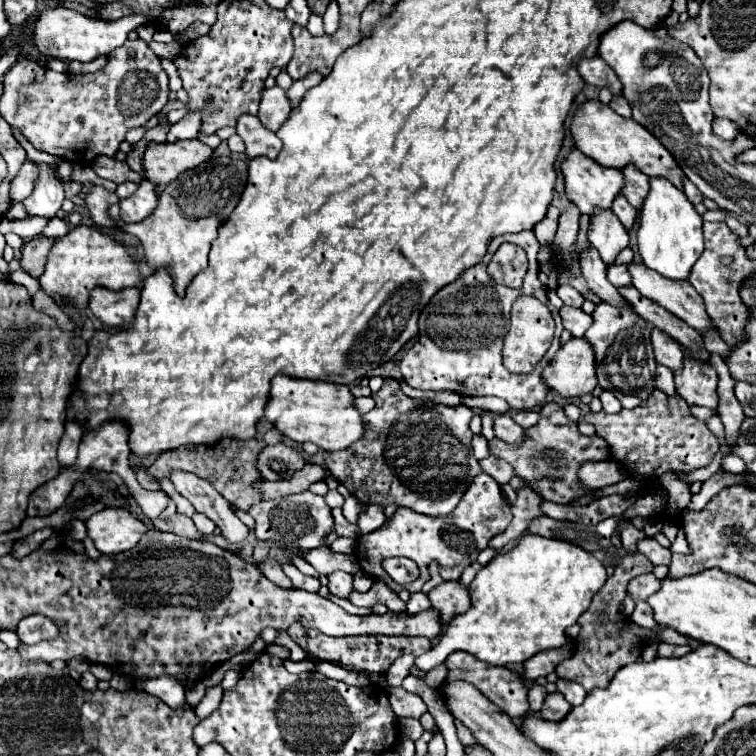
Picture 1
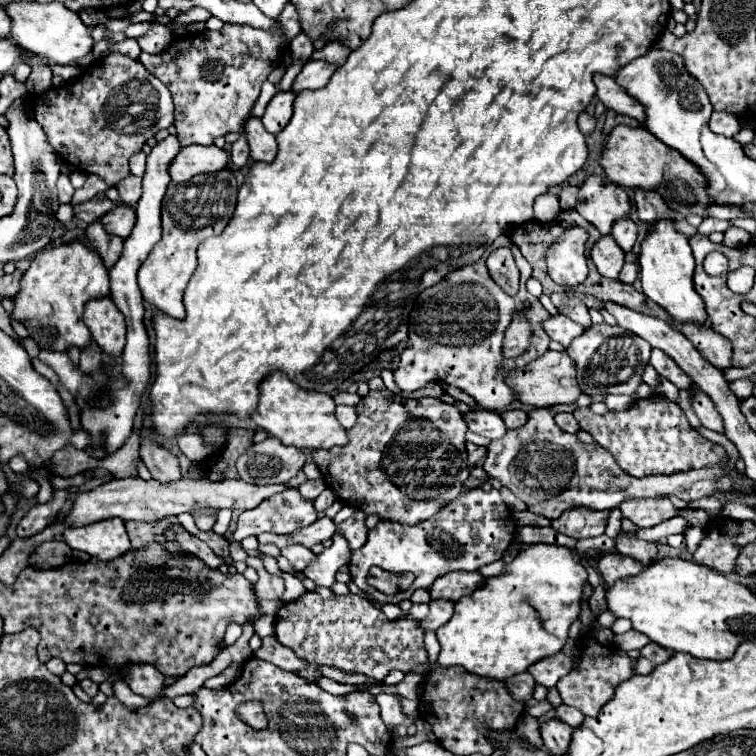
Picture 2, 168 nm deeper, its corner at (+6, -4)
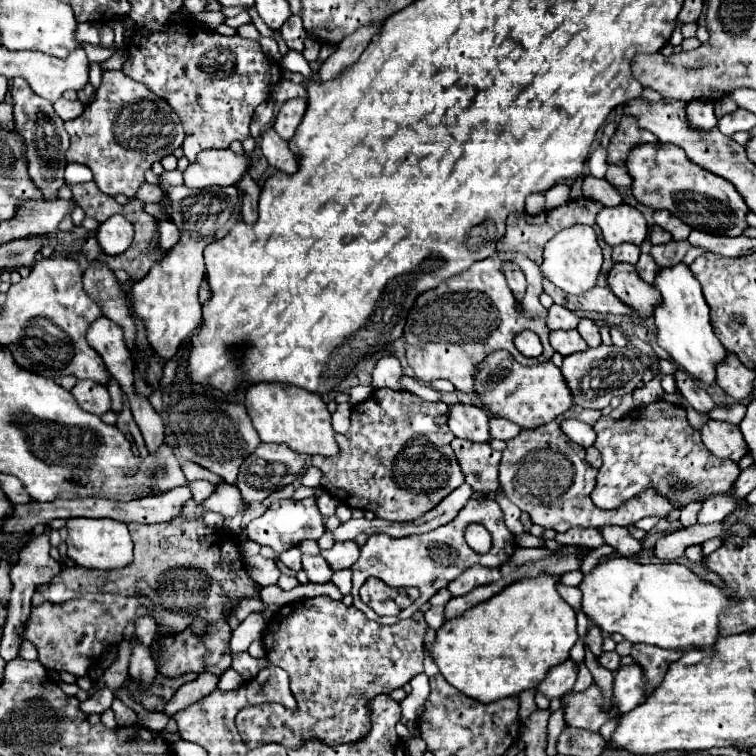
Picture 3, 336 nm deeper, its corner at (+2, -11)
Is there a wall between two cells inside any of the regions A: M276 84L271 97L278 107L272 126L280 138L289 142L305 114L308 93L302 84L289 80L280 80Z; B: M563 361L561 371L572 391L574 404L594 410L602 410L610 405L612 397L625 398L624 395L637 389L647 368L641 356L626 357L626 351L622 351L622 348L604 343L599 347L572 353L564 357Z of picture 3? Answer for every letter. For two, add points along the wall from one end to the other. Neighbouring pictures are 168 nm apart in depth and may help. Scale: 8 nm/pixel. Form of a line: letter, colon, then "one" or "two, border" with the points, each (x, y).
A: two, border (306, 98), (303, 96), (288, 98), (278, 105)
B: one

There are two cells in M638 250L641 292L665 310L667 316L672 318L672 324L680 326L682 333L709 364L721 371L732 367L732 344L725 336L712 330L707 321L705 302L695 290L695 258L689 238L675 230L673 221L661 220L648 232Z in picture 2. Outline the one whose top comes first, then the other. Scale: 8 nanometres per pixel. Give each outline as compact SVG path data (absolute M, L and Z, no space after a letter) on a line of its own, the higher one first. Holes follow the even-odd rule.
M661 220L651 232L648 232L638 250L640 251L637 263L639 263L639 279L642 284L641 292L665 310L667 316L672 318L672 324L707 325L705 302L695 290L695 279L693 279L695 258L689 238L675 230L673 221Z
M686 323L681 325L680 329L697 352L700 352L709 364L713 364L714 368L723 371L732 367L733 347L730 340L712 330L709 324L698 326Z

